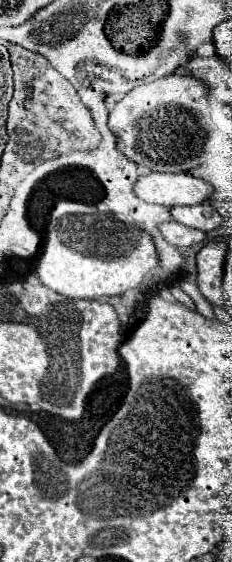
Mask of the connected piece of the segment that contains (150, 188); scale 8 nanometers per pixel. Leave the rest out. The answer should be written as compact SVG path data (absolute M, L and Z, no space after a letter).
M149 173L139 179L135 191L143 201L175 207L199 205L215 193L215 187L191 173Z

